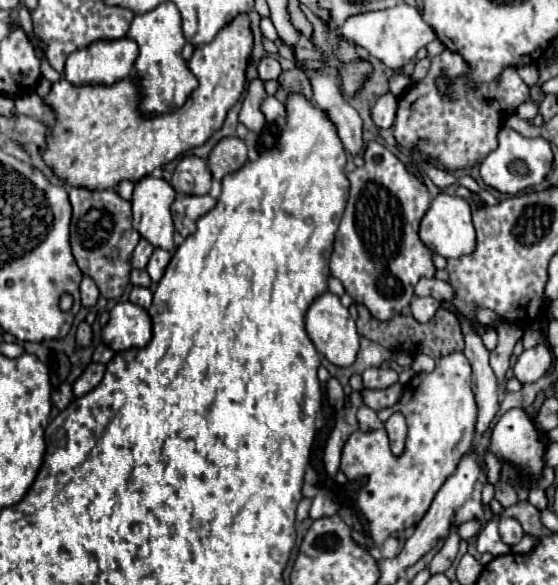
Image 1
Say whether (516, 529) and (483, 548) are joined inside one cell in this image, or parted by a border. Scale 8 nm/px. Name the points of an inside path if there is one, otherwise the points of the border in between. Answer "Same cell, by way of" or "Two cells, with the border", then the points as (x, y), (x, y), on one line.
Two cells, with the border (500, 518), (498, 522), (498, 532), (500, 533), (502, 542), (511, 547)

